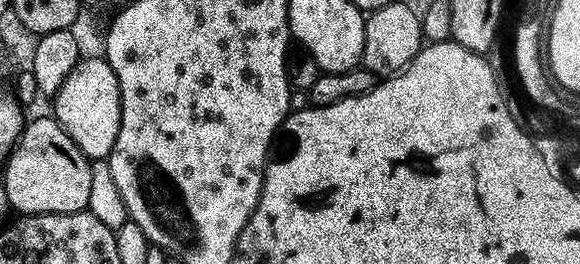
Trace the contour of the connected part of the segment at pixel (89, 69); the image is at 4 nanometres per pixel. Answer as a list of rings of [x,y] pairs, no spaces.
[[[105,57],[79,58],[76,68],[72,68],[72,73],[68,75],[68,80],[64,80],[60,92],[54,95],[52,105],[52,117],[62,125],[67,136],[85,152],[87,158],[109,159],[120,132],[122,105],[116,72],[112,72]]]

